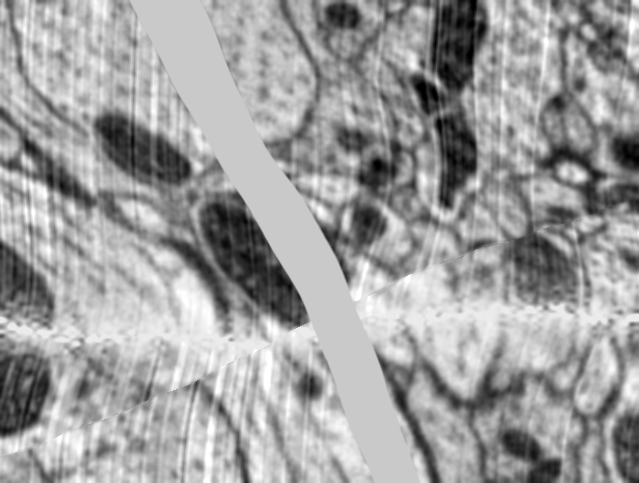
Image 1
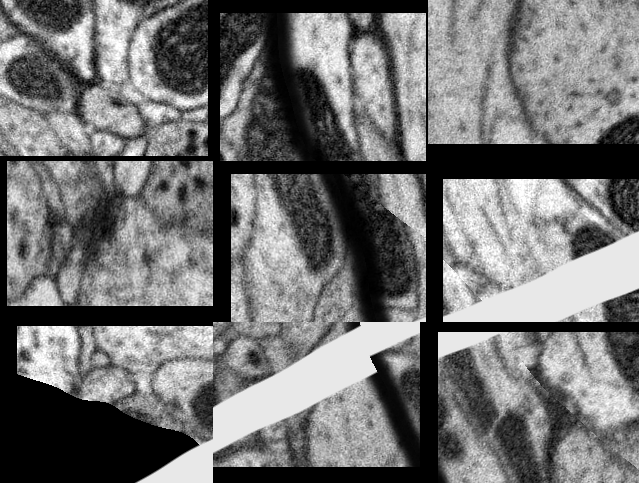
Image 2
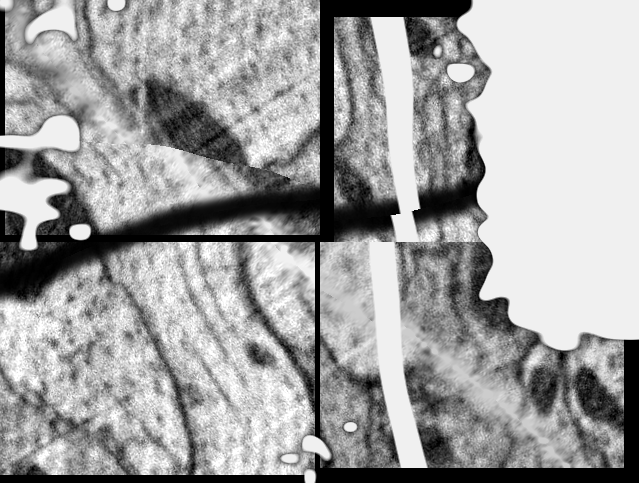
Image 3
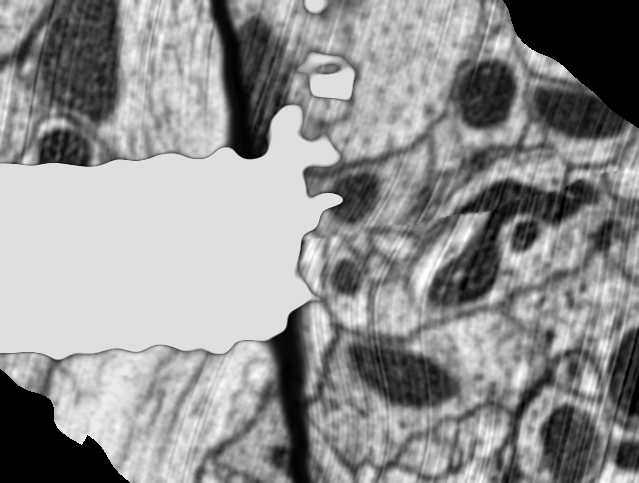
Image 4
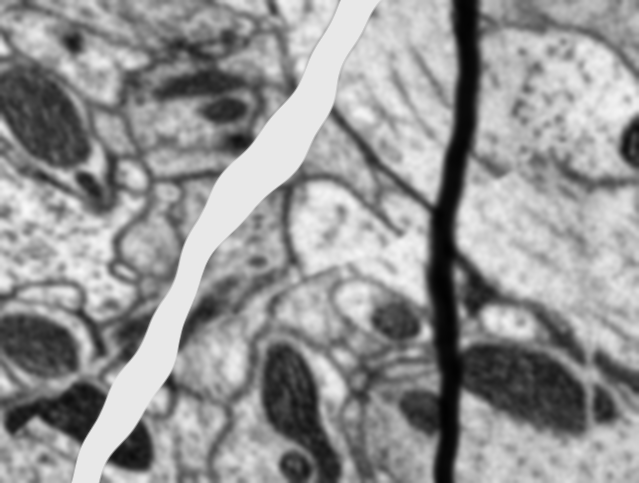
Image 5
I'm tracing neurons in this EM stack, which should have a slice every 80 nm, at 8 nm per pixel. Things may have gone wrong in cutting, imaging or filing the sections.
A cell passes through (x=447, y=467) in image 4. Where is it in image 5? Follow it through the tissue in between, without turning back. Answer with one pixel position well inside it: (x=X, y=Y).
(x=147, y=246)

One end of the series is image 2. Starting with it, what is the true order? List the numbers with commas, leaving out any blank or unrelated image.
2, 1, 3, 5, 4

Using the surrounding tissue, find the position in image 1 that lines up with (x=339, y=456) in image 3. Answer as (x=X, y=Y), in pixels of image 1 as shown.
(x=440, y=453)

